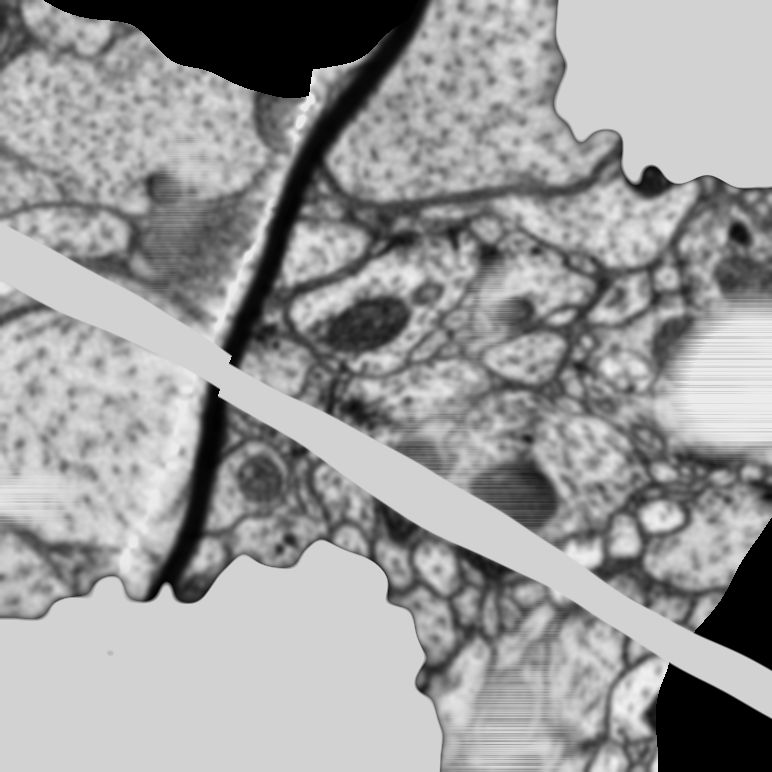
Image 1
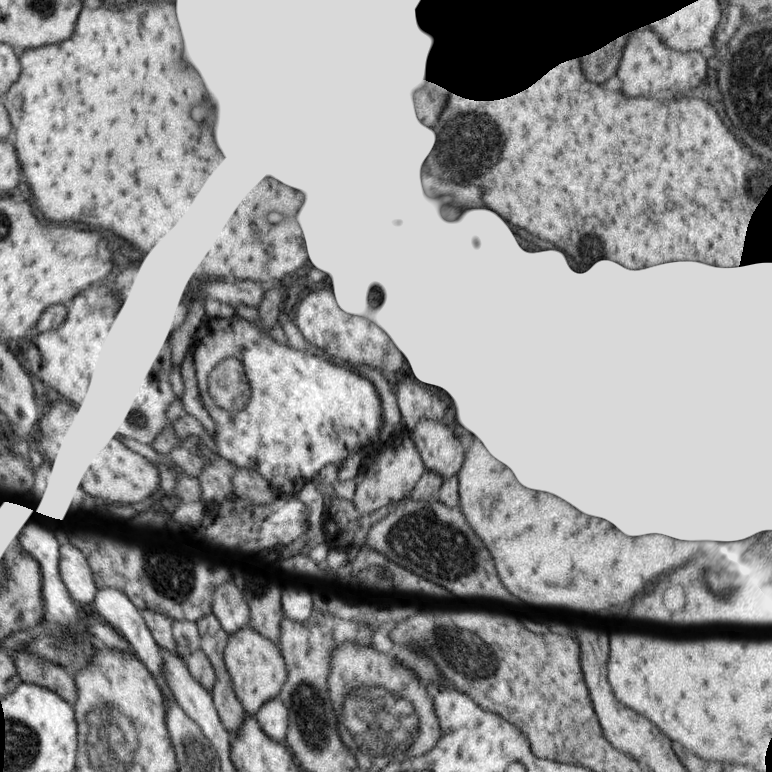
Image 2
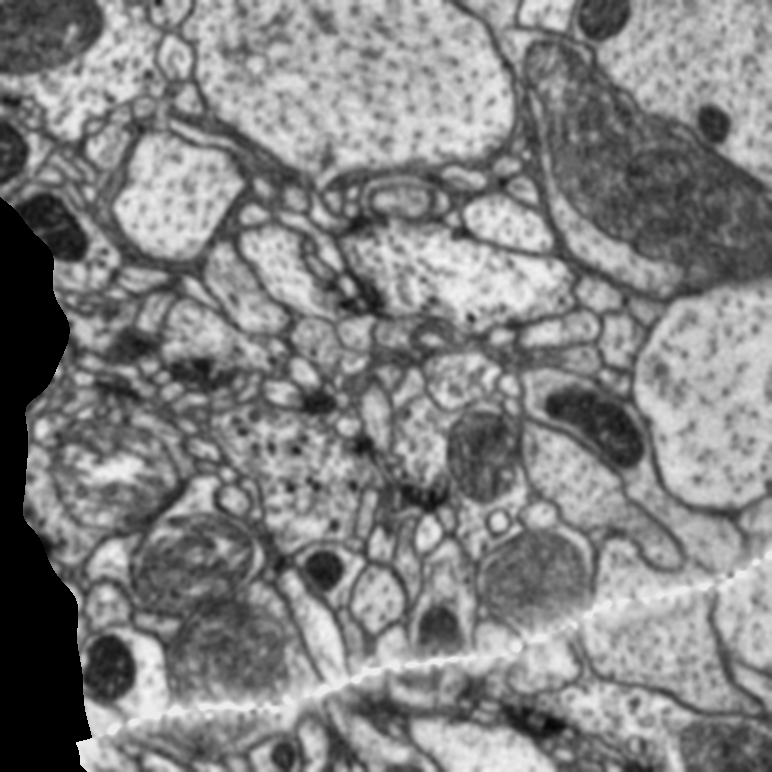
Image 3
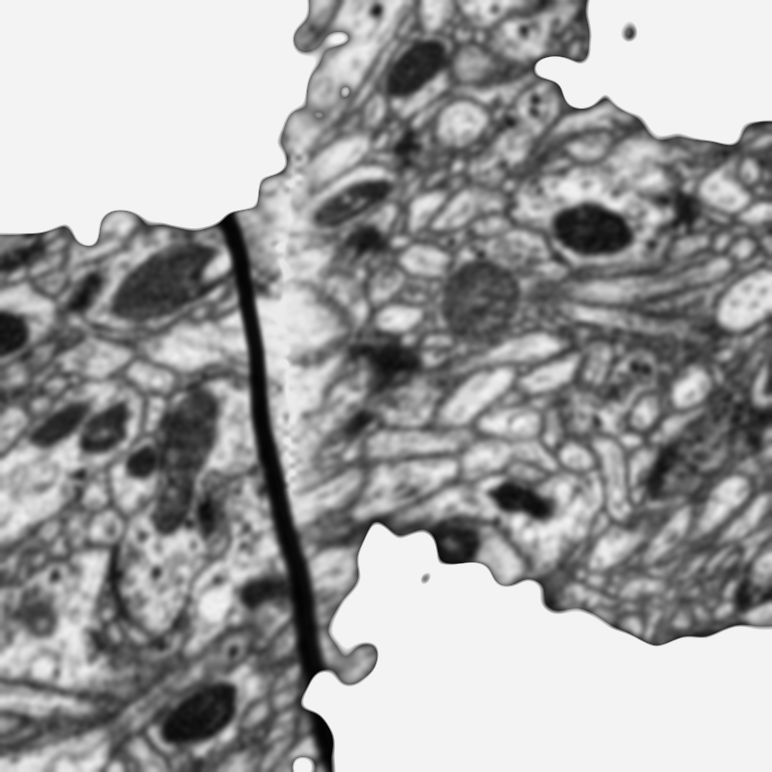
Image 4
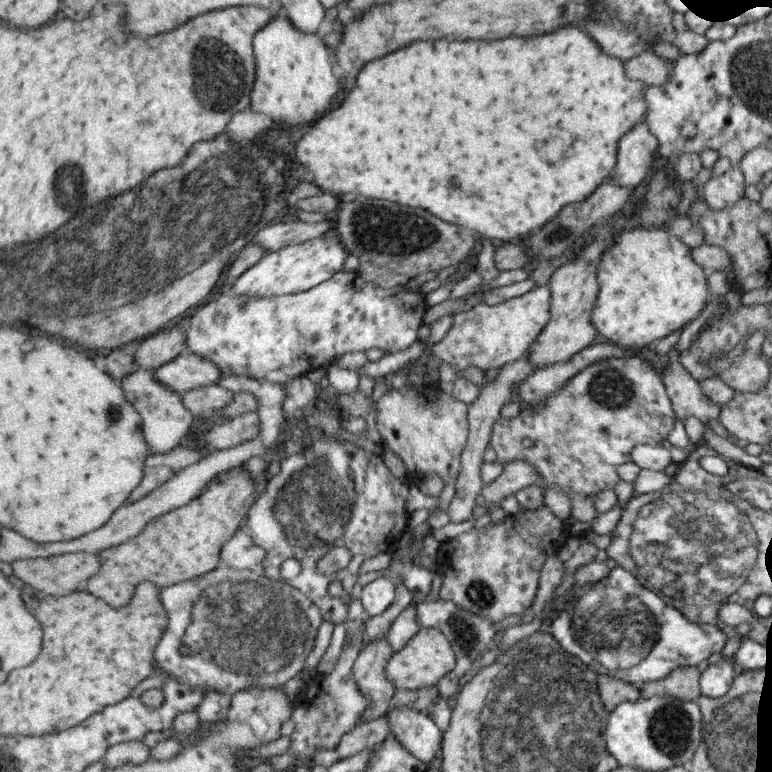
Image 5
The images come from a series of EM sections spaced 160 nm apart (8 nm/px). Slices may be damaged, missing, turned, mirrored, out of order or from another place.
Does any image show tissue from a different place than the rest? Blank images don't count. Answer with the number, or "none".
4

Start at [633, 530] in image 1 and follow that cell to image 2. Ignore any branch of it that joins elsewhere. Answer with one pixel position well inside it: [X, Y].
[75, 571]

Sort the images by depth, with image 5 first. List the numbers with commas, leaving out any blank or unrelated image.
5, 3, 2, 1

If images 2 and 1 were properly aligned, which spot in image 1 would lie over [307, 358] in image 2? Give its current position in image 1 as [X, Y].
[346, 280]

